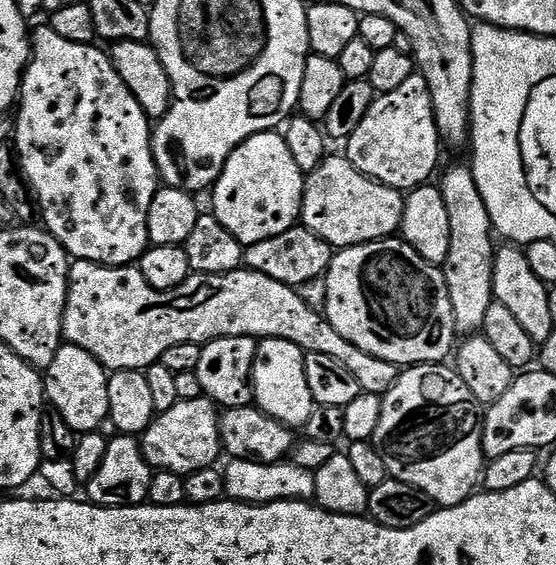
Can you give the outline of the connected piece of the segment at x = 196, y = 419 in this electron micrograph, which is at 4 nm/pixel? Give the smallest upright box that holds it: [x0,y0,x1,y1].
[142,398,222,476]

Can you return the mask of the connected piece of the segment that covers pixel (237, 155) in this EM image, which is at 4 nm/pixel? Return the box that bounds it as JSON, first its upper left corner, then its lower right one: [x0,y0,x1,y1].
[211,131,306,245]

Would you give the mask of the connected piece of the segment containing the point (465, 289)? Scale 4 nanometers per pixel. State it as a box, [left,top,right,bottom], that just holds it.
[438,167,498,334]

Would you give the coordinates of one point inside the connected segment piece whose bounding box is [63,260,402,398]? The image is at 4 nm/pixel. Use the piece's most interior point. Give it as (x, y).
(113, 313)

